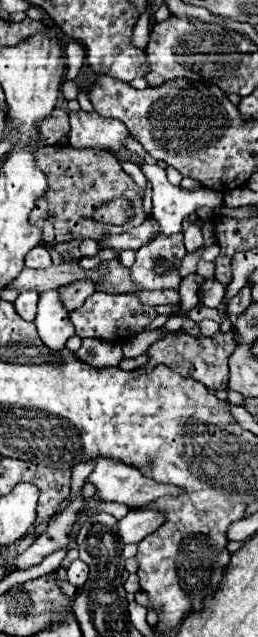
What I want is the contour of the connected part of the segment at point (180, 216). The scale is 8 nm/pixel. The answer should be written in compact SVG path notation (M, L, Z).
M138 164L148 182L152 184L152 216L164 226L164 234L176 234L182 228L182 220L194 214L198 208L216 210L224 204L220 192L212 188L200 188L196 192L172 186L166 178L166 170L156 164Z

